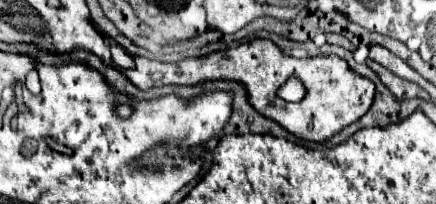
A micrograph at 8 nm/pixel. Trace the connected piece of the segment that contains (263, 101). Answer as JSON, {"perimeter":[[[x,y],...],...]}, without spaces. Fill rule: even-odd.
{"perimeter":[[[254,38],[250,42],[244,42],[236,48],[230,48],[226,52],[212,52],[210,56],[200,56],[200,60],[256,60],[256,64],[268,64],[264,72],[124,72],[138,88],[152,88],[152,86],[164,86],[164,84],[198,84],[204,80],[240,80],[246,84],[250,104],[264,114],[266,118],[276,120],[280,126],[284,126],[288,132],[292,132],[298,138],[310,140],[310,142],[326,142],[332,136],[336,136],[340,130],[362,118],[372,102],[376,86],[368,78],[360,76],[332,76],[332,54],[330,56],[316,56],[316,58],[292,58],[282,54],[282,50],[266,38]],[[298,76],[298,80],[304,84],[304,98],[302,102],[286,102],[278,96],[278,88],[290,78]]]}

